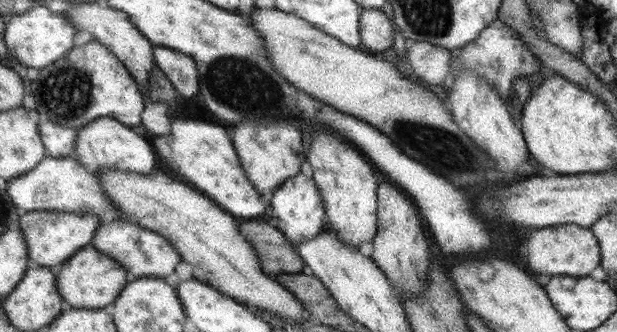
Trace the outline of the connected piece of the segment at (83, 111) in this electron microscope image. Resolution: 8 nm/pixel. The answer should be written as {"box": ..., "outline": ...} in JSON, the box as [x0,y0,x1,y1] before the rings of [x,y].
{"box":[25,41,143,129],"outline":[[[91,41],[81,47],[73,47],[53,66],[44,66],[39,70],[39,78],[25,84],[25,90],[37,100],[37,110],[47,112],[49,120],[73,129],[89,125],[99,117],[117,119],[125,126],[133,128],[141,124],[143,97],[139,84],[132,73],[112,54],[107,46]]]}

